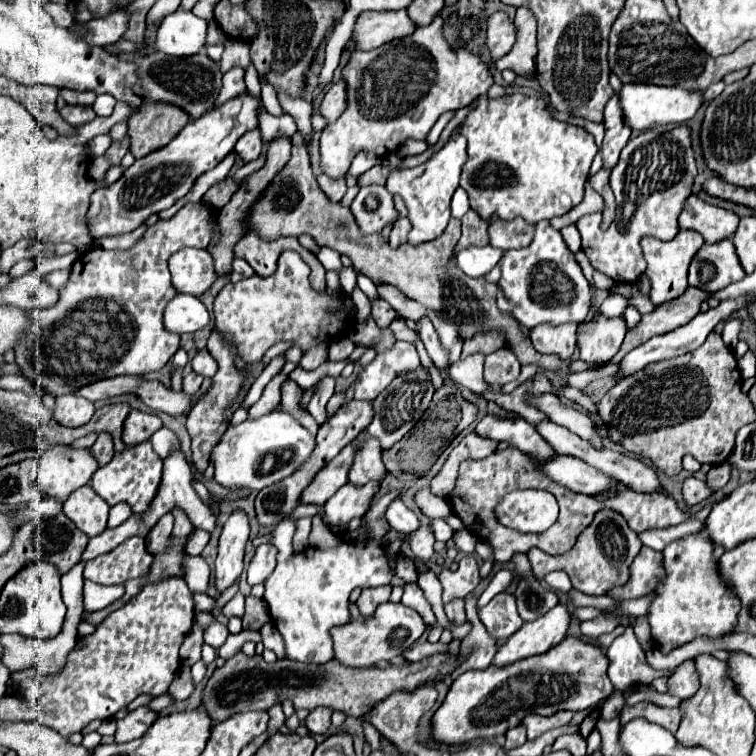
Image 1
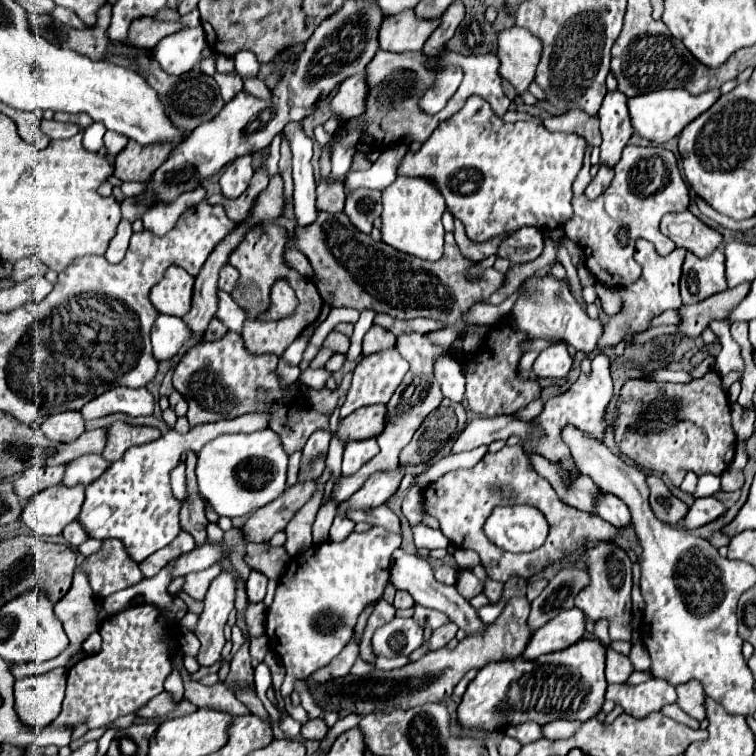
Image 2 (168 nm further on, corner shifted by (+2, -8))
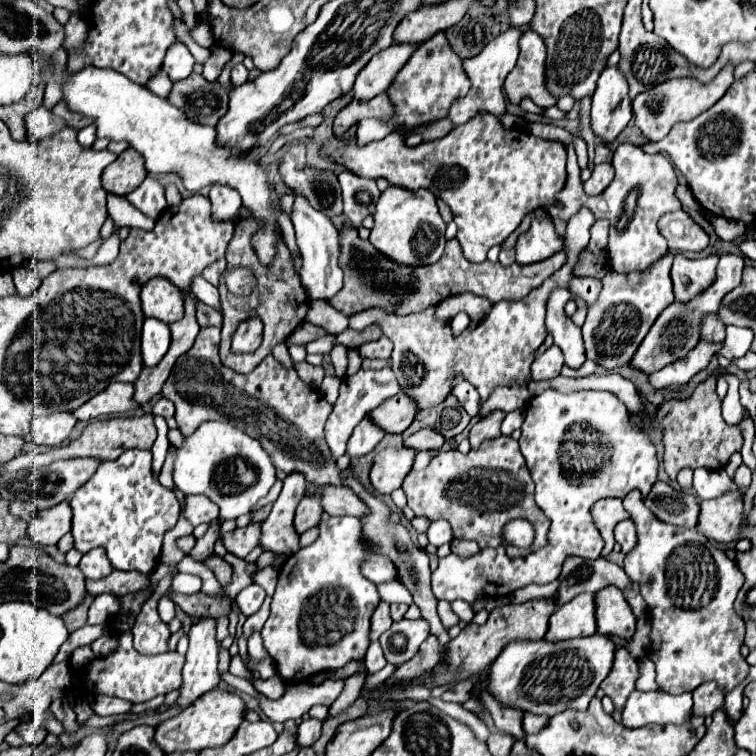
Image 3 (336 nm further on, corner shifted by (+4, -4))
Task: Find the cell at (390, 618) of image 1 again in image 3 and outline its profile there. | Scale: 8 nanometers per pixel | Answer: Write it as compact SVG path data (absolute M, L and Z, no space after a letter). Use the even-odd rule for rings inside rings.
M400 619L400 621L394 621L388 631L382 633L380 645L384 649L388 663L402 665L404 661L412 659L412 655L418 651L418 647L428 635L430 635L428 621Z

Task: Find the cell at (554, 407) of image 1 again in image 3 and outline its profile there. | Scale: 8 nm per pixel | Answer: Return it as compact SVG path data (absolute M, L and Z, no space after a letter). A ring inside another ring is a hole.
M632 491L622 501L638 533L636 549L632 549L632 553L624 559L624 571L632 581L640 583L640 593L648 605L652 619L652 645L648 649L648 657L656 665L656 683L662 691L678 695L692 691L704 681L716 681L724 693L730 693L748 677L750 671L750 665L740 655L740 647L744 643L744 621L734 611L734 599L744 585L744 573L740 573L738 565L704 535L656 521L640 493Z

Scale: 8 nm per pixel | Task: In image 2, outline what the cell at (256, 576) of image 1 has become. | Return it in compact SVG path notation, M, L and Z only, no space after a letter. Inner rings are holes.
M252 571L248 581L246 581L246 595L248 595L248 601L250 603L260 603L266 595L266 575L258 573L258 571Z

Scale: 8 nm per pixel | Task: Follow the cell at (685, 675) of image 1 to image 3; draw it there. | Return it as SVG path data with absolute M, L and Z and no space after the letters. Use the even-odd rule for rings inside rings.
M702 683L692 691L692 695L696 717L708 717L724 705L724 693L718 689L716 683Z

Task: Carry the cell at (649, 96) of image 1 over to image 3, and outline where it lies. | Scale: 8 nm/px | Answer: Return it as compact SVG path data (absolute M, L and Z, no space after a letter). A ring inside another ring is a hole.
M726 65L706 85L700 83L700 81L696 81L696 79L668 79L668 81L664 81L660 85L652 87L650 91L640 93L632 101L636 127L648 137L648 141L660 141L660 139L664 139L676 123L690 121L690 119L698 117L700 113L704 113L706 109L710 109L728 91L728 87L734 83L732 71L734 71L734 67L732 65Z

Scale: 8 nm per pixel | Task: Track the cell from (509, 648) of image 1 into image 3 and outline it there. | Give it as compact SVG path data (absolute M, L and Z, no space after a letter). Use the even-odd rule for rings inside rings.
M582 593L552 613L550 627L544 635L544 639L546 641L564 641L564 639L588 637L594 633L596 633L594 595Z

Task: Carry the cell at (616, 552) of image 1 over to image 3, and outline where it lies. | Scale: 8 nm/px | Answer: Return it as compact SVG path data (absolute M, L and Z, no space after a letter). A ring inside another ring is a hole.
M608 585L608 589L596 591L594 597L598 631L602 635L616 635L620 639L632 637L636 629L636 617L632 615L632 609L626 603L622 591L614 585Z

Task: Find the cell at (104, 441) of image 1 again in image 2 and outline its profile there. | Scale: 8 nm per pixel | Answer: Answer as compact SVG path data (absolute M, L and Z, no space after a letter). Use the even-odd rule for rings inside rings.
M82 455L74 461L70 461L66 465L66 473L62 477L62 485L90 485L92 481L96 481L106 469L108 469L108 461L102 455Z

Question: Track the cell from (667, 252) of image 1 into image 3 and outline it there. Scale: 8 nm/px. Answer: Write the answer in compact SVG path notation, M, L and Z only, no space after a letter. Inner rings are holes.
M668 253L666 257L658 259L648 269L644 269L642 273L640 271L626 273L626 275L608 273L602 279L604 289L596 305L588 309L588 317L582 325L588 359L600 363L600 367L606 367L606 369L626 365L632 359L632 355L636 353L638 345L646 337L656 317L670 303L674 303L674 291L672 291L672 279L670 279L672 261L674 261L674 253Z

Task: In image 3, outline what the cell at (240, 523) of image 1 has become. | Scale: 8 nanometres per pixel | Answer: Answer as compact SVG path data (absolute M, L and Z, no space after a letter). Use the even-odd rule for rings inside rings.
M200 619L188 631L190 649L186 653L186 665L182 669L182 687L178 705L188 707L200 695L218 687L218 641L216 641L216 619Z

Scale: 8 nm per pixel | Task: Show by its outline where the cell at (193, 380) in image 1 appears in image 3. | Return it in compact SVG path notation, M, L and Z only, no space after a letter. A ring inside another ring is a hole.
M160 397L160 399L158 399L158 403L154 405L152 413L166 417L166 421L168 421L170 425L174 425L174 405L172 405L172 401L168 401L166 397Z

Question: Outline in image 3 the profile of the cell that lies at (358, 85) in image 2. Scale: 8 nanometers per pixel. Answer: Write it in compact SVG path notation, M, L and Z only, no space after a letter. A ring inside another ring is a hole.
M390 45L388 49L376 53L376 57L372 57L372 61L368 61L368 65L358 73L356 81L354 81L354 99L356 101L368 101L384 91L388 91L388 87L392 85L392 81L396 79L398 71L404 67L404 63L410 59L412 51L416 49L416 45Z

